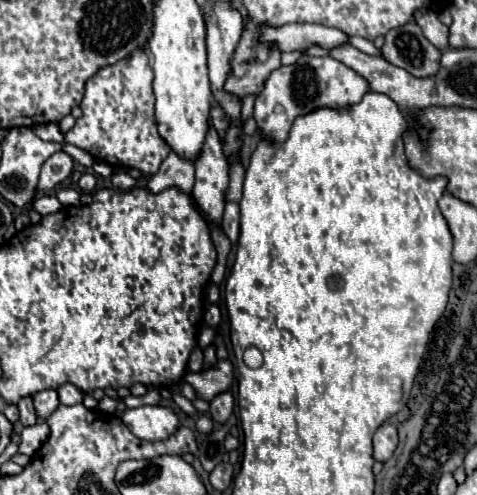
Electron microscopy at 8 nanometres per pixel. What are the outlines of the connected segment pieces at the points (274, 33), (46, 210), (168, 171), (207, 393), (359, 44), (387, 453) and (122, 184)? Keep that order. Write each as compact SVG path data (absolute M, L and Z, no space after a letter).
M287 24L283 28L263 26L261 38L277 44L283 52L301 50L309 46L323 46L327 50L333 50L349 42L349 36L345 32L319 24Z
M41 196L37 198L33 204L31 204L31 209L35 212L39 212L41 216L47 216L51 212L59 212L61 210L61 202L55 198L55 196Z
M171 152L163 160L159 172L149 178L147 190L151 194L159 194L167 188L179 188L181 192L189 194L193 184L195 184L195 166L189 160L183 160Z
M217 360L213 366L209 366L201 372L188 372L183 381L189 382L195 388L199 398L211 402L221 392L231 390L233 378L235 378L235 374L233 374L231 362L229 360Z
M351 38L351 44L353 44L357 50L365 52L365 54L373 56L381 55L381 51L373 46L373 42L369 42L369 40L365 40L365 38Z
M389 422L381 424L373 436L373 458L387 462L397 448L397 428Z
M119 172L119 174L113 174L113 176L111 176L111 182L113 182L113 186L119 188L119 190L129 190L129 188L133 188L135 178L129 176L129 174L125 174L125 172Z

